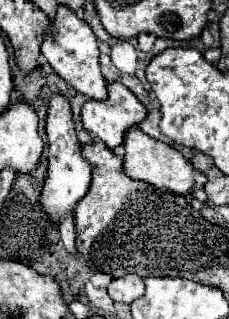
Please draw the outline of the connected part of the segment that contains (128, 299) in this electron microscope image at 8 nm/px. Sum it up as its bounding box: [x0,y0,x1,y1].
[109,275,145,303]

